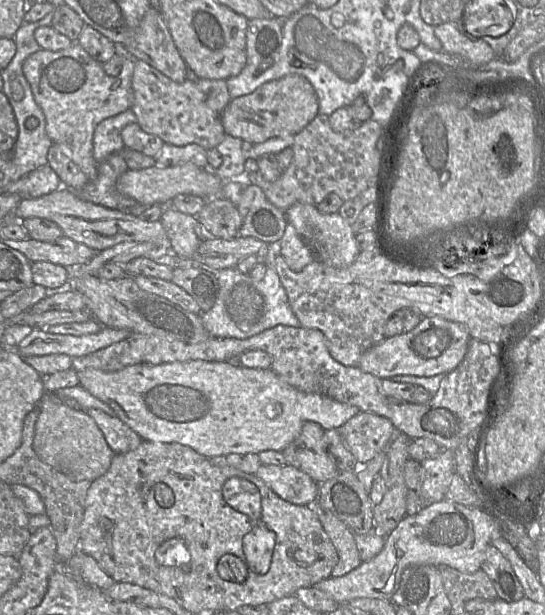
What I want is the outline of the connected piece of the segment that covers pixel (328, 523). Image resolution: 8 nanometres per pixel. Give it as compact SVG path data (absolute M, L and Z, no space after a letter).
M317 501L307 506L311 506L316 513L338 553L339 560L331 573L331 577L344 576L359 567L362 560L359 556L354 534L350 529Z

